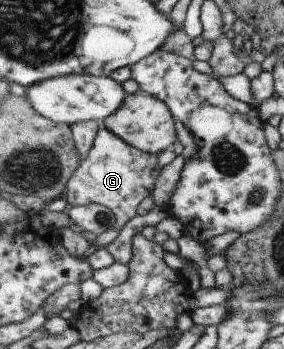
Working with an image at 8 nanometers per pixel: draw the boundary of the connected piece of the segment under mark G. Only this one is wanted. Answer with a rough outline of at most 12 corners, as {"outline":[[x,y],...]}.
{"outline":[[98,131],[64,195],[98,203],[115,226],[88,242],[106,246],[162,174],[157,155]]}

